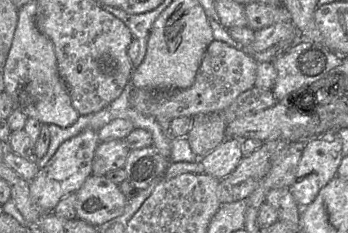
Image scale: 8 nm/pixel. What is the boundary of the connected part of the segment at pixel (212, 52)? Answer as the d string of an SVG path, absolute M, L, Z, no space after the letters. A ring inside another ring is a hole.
M214 39L206 49L192 86L170 90L151 90L134 86L129 101L137 112L154 117L163 127L163 132L171 136L169 129L171 119L223 111L241 93L254 87L257 64L246 50L231 47Z

